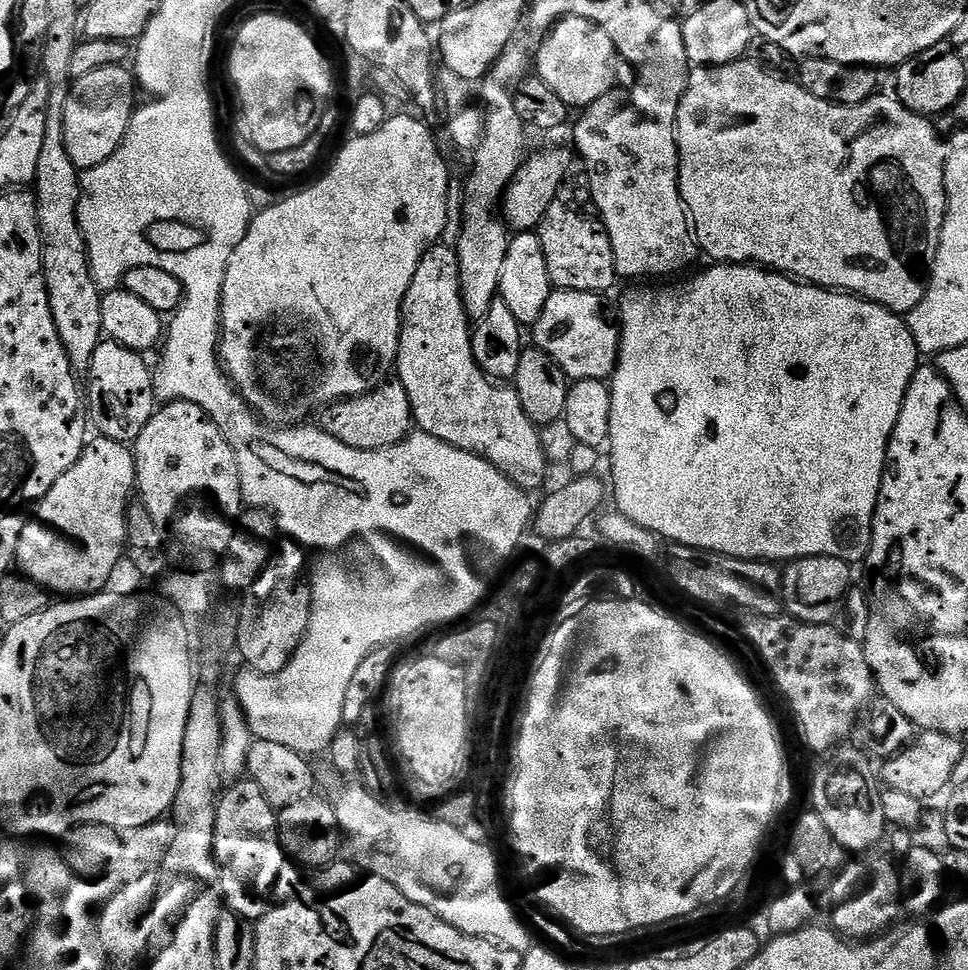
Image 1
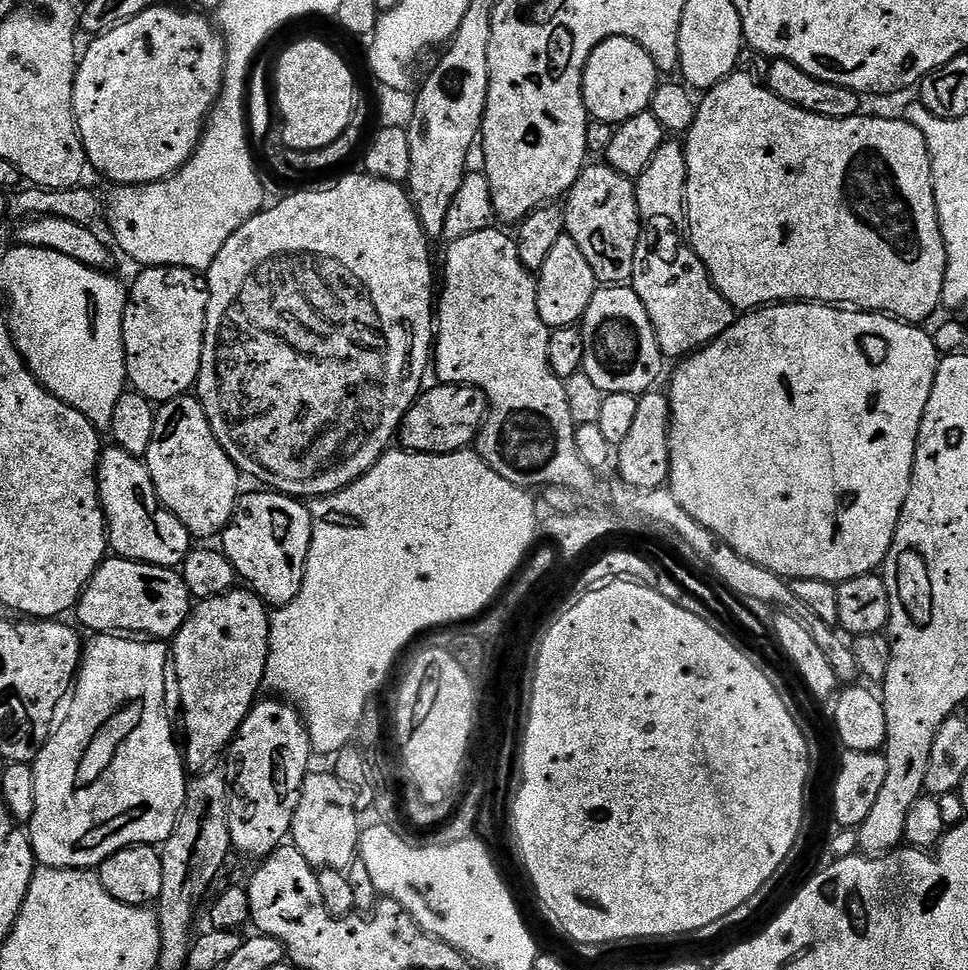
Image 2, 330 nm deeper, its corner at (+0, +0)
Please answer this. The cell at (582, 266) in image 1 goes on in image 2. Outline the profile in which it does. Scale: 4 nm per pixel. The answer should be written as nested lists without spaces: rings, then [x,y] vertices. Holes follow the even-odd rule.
[[[589,163],[567,192],[562,211],[564,231],[574,238],[578,250],[582,250],[586,262],[590,262],[597,285],[627,285],[634,274],[634,254],[638,250],[641,229],[635,183],[609,168],[607,163]]]

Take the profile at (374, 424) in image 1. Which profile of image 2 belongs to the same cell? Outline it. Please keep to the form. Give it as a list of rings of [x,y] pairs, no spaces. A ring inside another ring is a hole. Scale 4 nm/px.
[[[437,383],[435,387],[421,391],[402,418],[398,433],[399,447],[405,452],[425,452],[431,456],[471,449],[488,418],[488,399],[483,390],[470,384]]]

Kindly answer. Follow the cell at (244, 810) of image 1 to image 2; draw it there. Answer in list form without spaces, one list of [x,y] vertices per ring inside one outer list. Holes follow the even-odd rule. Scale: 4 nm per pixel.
[[[280,698],[266,699],[252,705],[230,745],[230,756],[236,759],[228,805],[230,838],[237,853],[257,858],[268,856],[289,839],[294,810],[298,810],[300,791],[309,774],[308,760],[313,756],[300,709]]]

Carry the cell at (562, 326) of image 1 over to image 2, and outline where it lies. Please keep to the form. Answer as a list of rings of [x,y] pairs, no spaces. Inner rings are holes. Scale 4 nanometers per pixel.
[[[600,286],[582,321],[584,333],[584,366],[582,371],[588,375],[590,382],[606,394],[630,394],[637,398],[643,396],[653,387],[666,364],[666,358],[660,352],[650,314],[642,306],[631,286]]]

